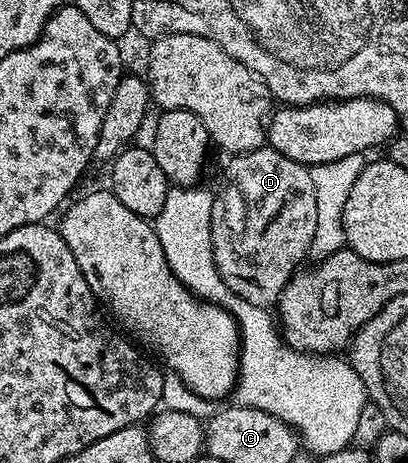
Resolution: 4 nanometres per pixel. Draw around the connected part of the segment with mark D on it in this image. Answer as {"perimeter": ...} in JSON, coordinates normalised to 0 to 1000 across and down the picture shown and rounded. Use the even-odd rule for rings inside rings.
{"perimeter":[[[657,315],[613,328],[583,328],[564,335],[559,346],[542,408],[529,408],[517,445],[517,531],[527,549],[527,575],[551,616],[578,639],[615,652],[615,661],[659,670],[676,659],[708,603],[760,559],[762,514],[772,514],[777,486],[772,400],[762,393],[750,356]]]}

